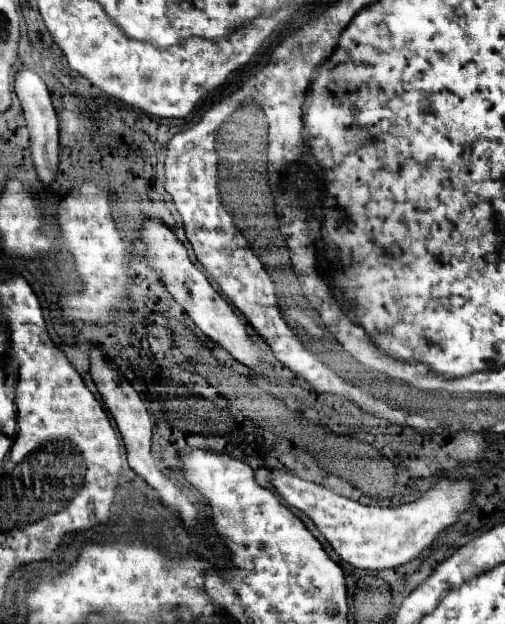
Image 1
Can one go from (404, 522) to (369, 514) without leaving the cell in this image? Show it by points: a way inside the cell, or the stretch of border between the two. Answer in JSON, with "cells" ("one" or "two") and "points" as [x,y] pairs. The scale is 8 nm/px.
{"cells":"one","points":[[383,523]]}

